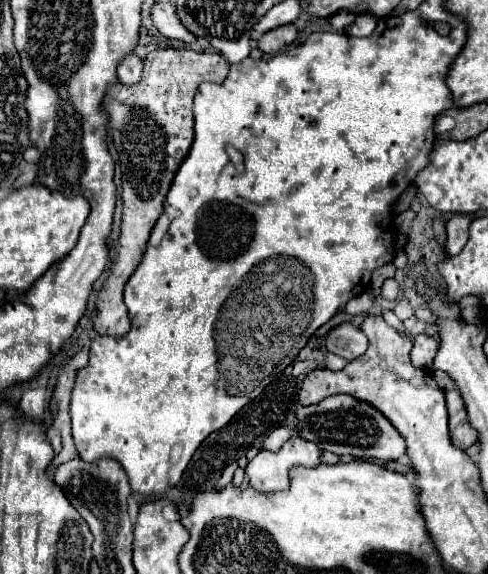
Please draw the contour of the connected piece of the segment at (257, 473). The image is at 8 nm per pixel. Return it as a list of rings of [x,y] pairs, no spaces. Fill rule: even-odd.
[[[293,435],[279,451],[259,451],[245,467],[245,477],[257,493],[289,489],[289,471],[293,467],[319,467],[321,449]]]

